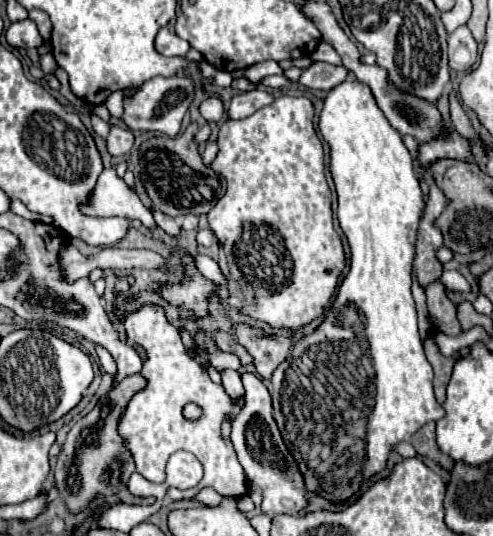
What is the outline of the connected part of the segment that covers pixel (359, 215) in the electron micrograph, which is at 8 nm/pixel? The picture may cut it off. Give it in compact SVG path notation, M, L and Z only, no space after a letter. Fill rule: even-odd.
M345 79L341 85L337 85L337 87L333 87L329 91L329 95L325 99L325 105L323 105L323 113L319 117L319 131L321 131L323 139L329 143L329 147L331 147L329 169L331 169L331 175L333 175L333 181L335 181L335 187L337 187L337 197L339 197L337 219L339 219L339 225L341 225L341 229L343 229L343 233L347 237L349 249L351 249L349 273L343 277L341 287L337 291L337 297L335 297L331 309L327 311L325 319L321 321L321 325L313 333L301 337L293 345L289 357L275 369L275 373L271 377L271 383L273 383L271 397L273 397L273 413L275 413L277 427L281 431L281 437L285 441L289 453L293 455L303 479L305 479L305 489L309 493L317 493L317 495L325 497L331 503L337 503L337 501L349 501L361 489L361 485L365 481L369 481L373 475L377 475L377 473L381 473L385 469L385 465L389 461L391 447L395 447L397 443L401 443L405 439L411 439L413 433L417 429L421 429L425 423L429 423L431 419L441 419L445 415L445 409L435 401L435 395L433 395L433 385L431 385L433 369L431 369L431 365L429 365L429 361L425 357L425 351L423 351L421 335L419 335L419 329L417 329L415 301L413 301L413 295L411 295L411 285L413 285L411 269L413 269L413 259L415 259L415 241L417 241L417 229L419 229L423 209L425 209L423 191L421 191L419 179L417 179L417 175L413 171L413 157L407 151L407 147L403 145L401 133L389 125L387 117L377 107L371 89L365 83L359 83L355 79Z

